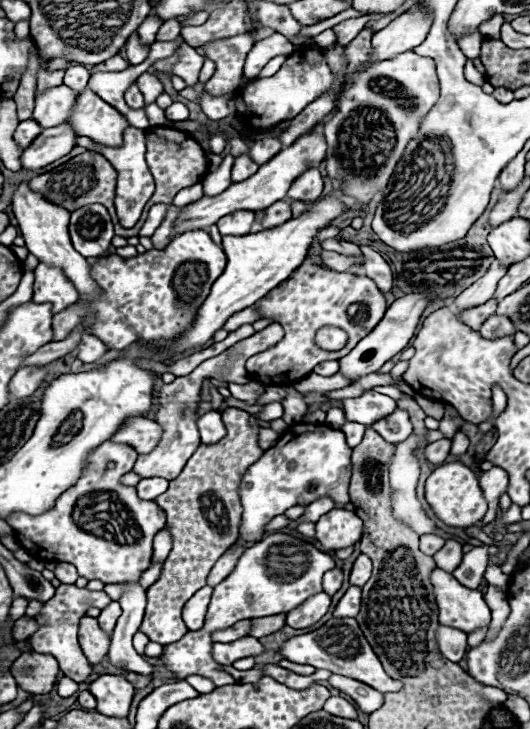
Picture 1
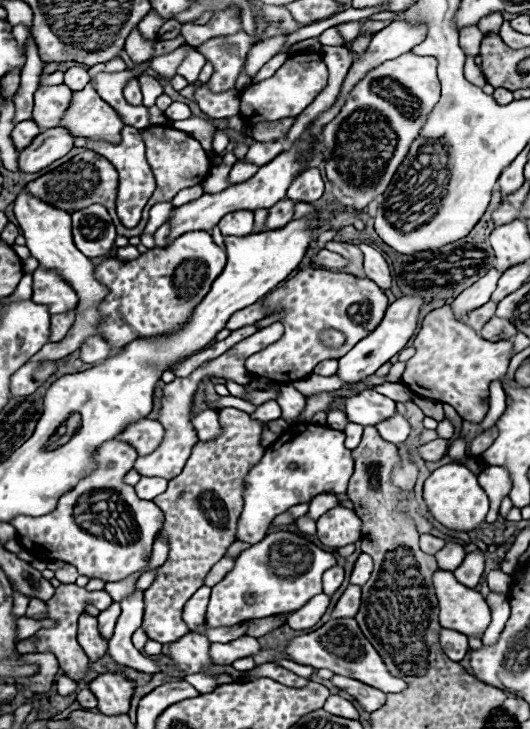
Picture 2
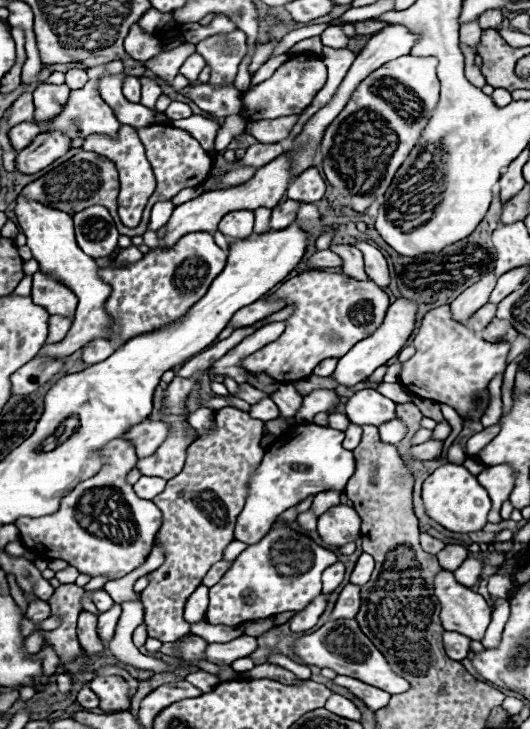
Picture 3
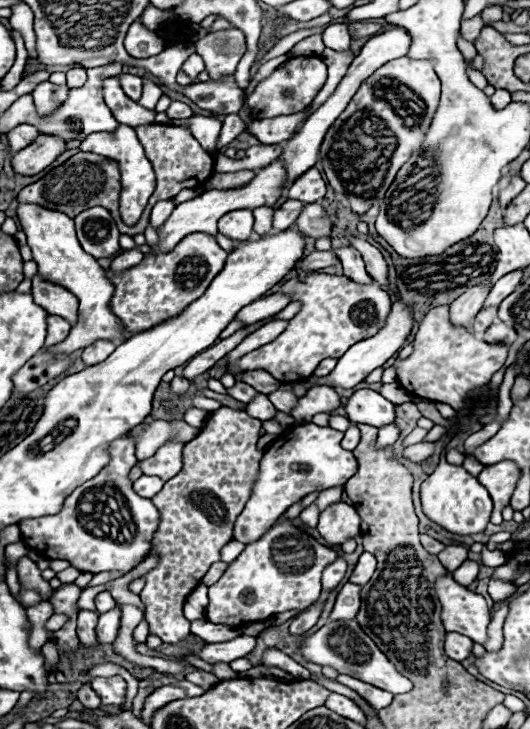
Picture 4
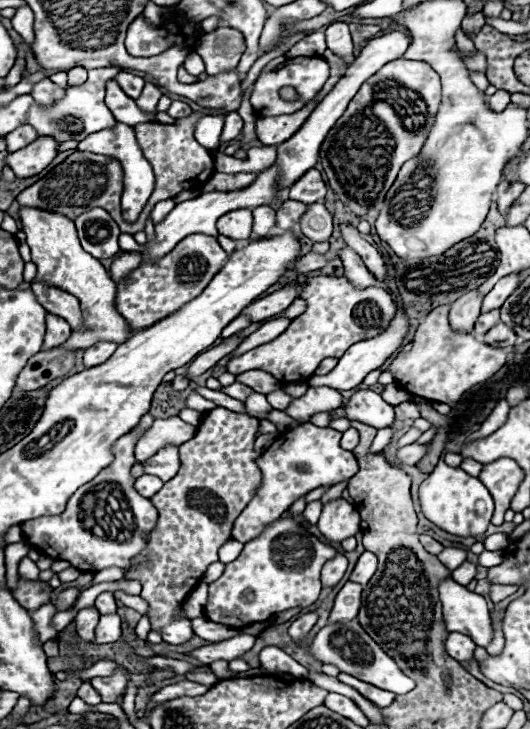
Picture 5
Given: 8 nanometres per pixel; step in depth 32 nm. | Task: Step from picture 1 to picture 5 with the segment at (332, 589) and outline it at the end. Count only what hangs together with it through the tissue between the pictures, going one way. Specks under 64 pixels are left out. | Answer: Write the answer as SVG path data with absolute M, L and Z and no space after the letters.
M336 554L336 558L326 562L324 568L322 568L322 586L334 588L342 580L346 566L348 566L348 560L342 554Z

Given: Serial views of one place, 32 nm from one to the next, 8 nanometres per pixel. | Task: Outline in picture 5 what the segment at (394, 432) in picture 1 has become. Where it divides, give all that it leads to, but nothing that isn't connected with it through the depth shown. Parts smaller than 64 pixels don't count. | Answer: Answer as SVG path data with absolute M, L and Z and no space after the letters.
M388 426L388 428L380 428L374 442L372 442L372 450L384 450L392 440L394 440L394 428Z

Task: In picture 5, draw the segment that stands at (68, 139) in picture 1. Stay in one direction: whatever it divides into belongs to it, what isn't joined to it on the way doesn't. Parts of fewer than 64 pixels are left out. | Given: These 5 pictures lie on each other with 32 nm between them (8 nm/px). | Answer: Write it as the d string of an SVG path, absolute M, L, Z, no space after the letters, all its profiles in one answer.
M38 136L30 146L8 154L4 162L14 170L18 178L30 178L42 172L58 156L60 152L58 148L60 148L58 140Z

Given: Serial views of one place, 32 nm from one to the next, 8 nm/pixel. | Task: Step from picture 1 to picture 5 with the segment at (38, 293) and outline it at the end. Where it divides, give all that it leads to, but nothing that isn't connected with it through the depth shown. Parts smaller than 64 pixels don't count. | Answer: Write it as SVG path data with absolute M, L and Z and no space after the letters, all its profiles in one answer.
M32 280L32 292L36 296L36 300L50 312L56 316L62 316L64 320L68 320L68 324L76 330L82 324L82 312L80 312L80 304L78 298L72 294L66 294L64 290L56 288L56 286L48 286L48 284L40 284L36 280Z

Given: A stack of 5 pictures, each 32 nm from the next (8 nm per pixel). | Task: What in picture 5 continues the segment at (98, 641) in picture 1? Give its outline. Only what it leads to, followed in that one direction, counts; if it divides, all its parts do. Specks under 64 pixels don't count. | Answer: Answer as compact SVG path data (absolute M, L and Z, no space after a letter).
M84 608L76 614L76 632L82 638L82 642L94 642L94 626L98 624L98 610L96 608Z

